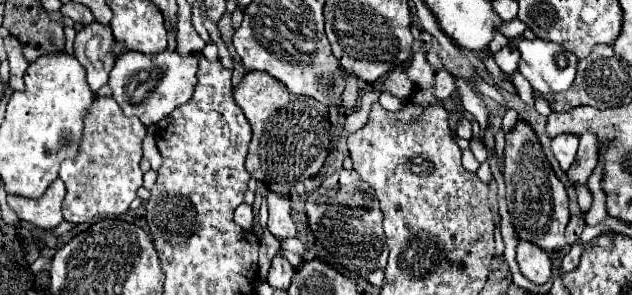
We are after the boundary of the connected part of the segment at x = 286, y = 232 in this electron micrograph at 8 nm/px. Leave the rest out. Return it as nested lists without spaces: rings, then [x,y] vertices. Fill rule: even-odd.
[[[269,192],[267,194],[267,206],[269,206],[269,230],[277,238],[289,238],[297,234],[295,220],[291,214],[291,204],[287,198]]]

